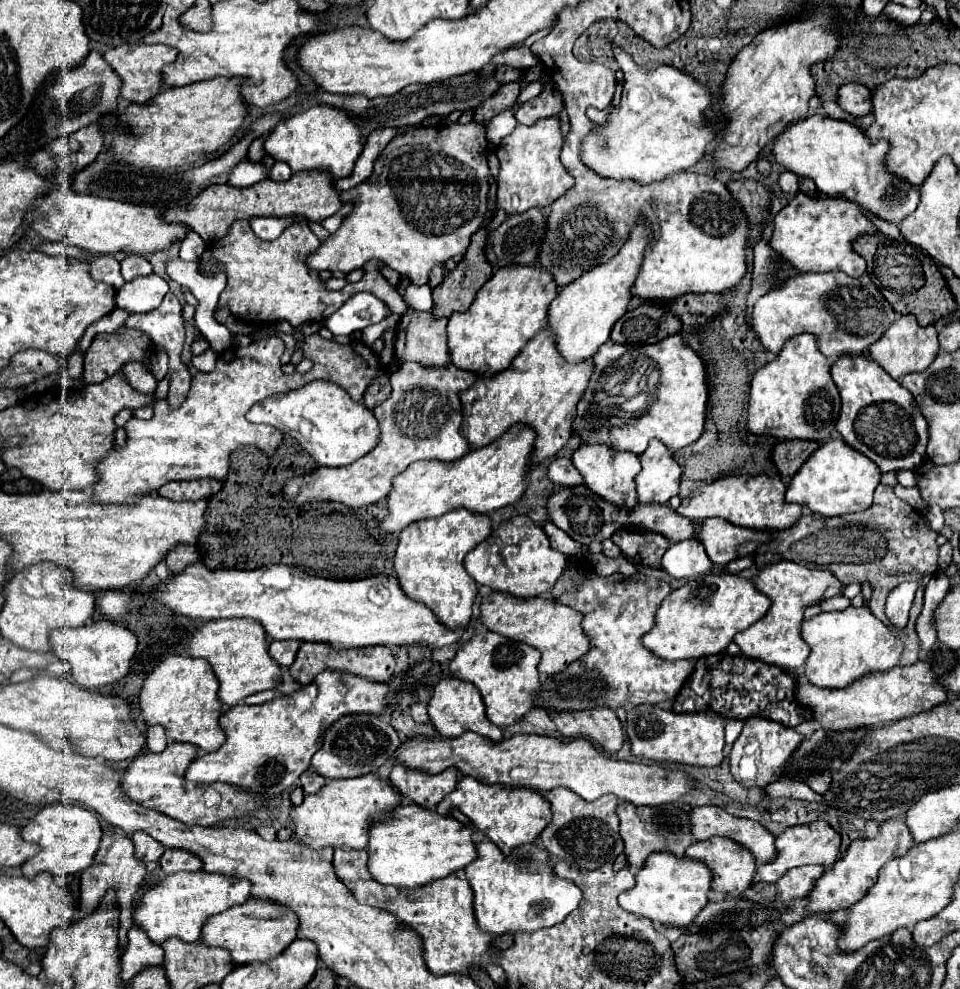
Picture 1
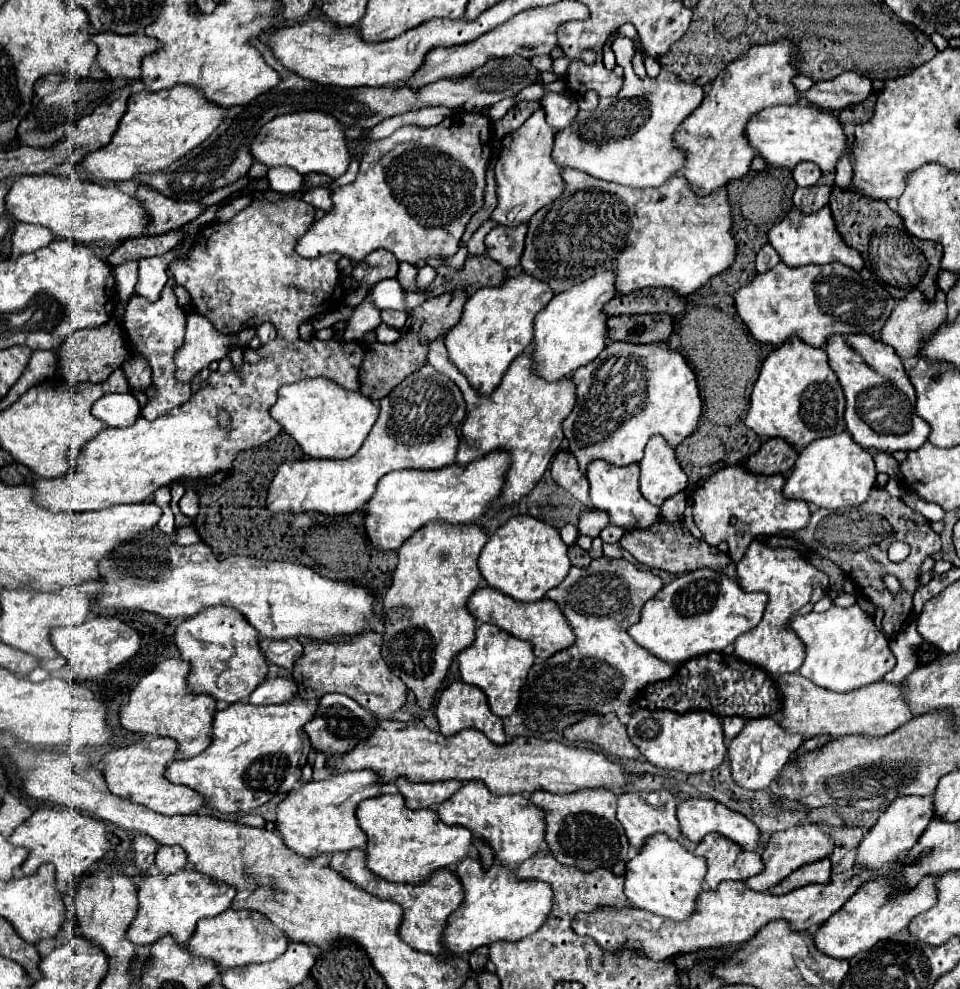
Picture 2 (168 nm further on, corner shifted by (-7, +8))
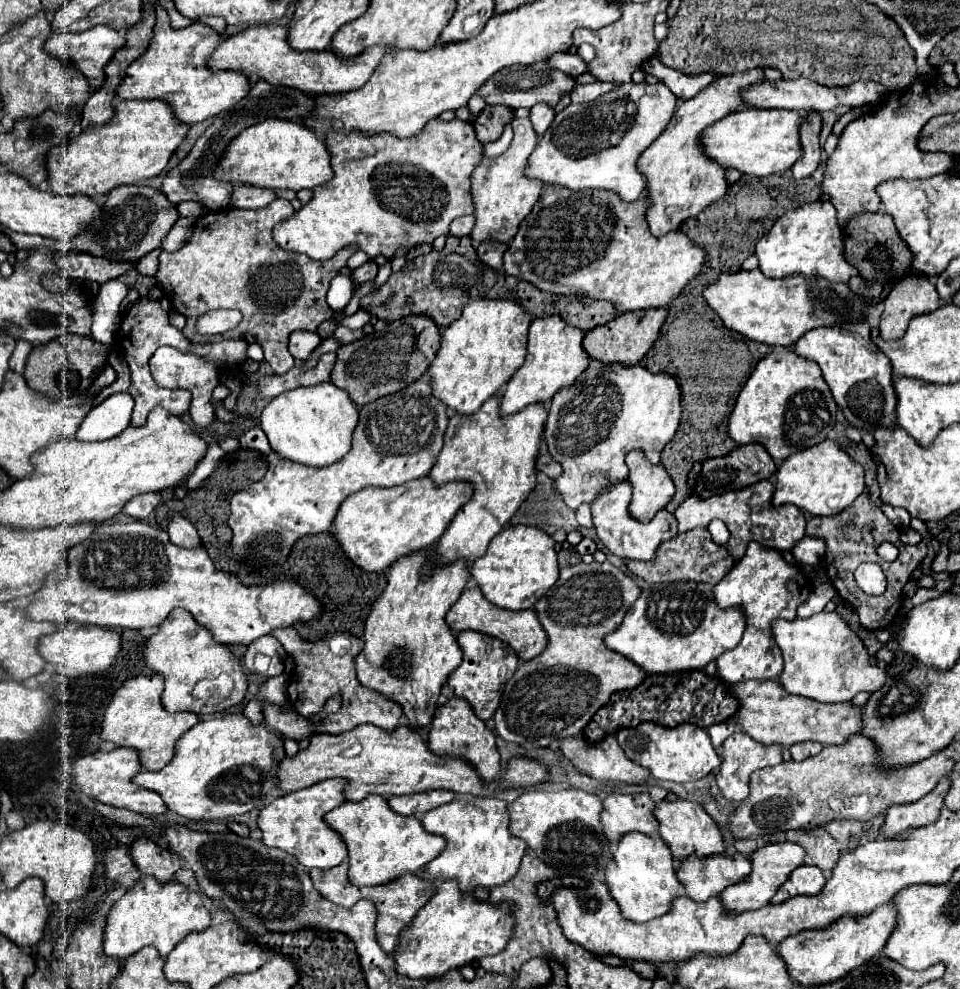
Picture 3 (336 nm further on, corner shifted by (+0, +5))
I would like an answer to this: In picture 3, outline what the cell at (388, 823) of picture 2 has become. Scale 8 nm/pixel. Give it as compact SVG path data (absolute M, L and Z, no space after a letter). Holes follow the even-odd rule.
M369 795L363 801L345 801L327 813L327 825L341 833L349 849L349 881L357 887L383 885L405 873L417 873L431 863L447 845L441 835L427 833L413 815L401 817L393 813L381 795Z

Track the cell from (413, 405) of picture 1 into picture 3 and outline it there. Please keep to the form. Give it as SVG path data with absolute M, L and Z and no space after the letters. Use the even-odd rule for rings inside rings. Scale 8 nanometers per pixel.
M421 377L393 395L363 405L359 415L353 449L333 465L317 469L281 459L275 453L267 455L269 469L265 477L231 499L229 527L233 531L231 553L235 557L253 567L283 563L299 537L331 531L337 511L349 495L369 485L401 485L431 471L443 447L449 417L445 403L433 395L429 377Z

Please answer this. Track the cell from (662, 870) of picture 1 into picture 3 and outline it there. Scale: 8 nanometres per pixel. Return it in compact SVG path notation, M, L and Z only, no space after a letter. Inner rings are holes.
M627 833L621 837L617 851L613 853L613 861L605 869L605 883L623 917L637 923L669 913L673 901L685 889L675 875L673 855L669 853L669 847L659 837L649 837L643 833Z

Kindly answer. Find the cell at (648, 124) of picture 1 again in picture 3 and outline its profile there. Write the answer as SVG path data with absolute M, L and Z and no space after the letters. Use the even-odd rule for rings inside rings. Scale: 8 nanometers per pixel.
M625 83L617 91L603 93L591 103L569 105L559 111L551 127L541 137L537 149L529 157L527 175L541 179L547 185L565 185L569 189L611 189L623 197L623 201L635 201L647 189L647 177L639 171L637 161L641 153L665 131L677 107L677 97L663 83Z

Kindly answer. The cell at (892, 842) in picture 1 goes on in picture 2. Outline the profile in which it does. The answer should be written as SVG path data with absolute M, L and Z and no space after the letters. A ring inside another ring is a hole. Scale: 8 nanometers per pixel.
M898 796L878 818L878 822L872 826L870 832L864 834L856 862L870 866L870 868L890 868L892 862L896 862L900 856L908 854L910 848L916 844L920 834L924 832L924 826L932 820L932 796L920 798L920 796Z

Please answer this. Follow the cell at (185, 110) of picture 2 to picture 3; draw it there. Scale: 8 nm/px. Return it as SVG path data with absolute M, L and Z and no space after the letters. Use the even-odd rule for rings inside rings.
M115 99L115 117L101 125L83 129L75 141L69 141L63 149L49 153L49 189L57 195L85 193L97 197L109 193L119 185L133 185L159 175L175 149L189 133L189 125L181 123L169 103L161 99Z

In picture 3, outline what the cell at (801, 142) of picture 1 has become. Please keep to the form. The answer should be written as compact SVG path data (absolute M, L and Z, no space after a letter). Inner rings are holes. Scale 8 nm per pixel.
M747 107L705 129L701 141L705 143L705 151L709 153L709 157L713 157L717 163L739 169L745 175L767 177L771 173L783 173L791 169L791 165L803 155L799 135L803 121L805 117L801 111Z

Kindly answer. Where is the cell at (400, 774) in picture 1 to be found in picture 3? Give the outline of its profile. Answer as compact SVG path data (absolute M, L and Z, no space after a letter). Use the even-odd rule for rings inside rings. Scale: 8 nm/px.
M437 789L437 791L423 791L423 793L411 793L411 795L393 795L389 797L389 805L399 815L425 815L427 811L445 805L455 799L453 791Z

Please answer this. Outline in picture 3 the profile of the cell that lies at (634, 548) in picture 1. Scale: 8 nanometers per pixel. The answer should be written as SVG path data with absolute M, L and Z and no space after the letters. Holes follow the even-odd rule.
M693 529L687 533L679 533L673 539L659 545L655 557L651 561L625 561L627 569L635 573L637 577L649 581L649 583L671 583L671 581L703 581L717 585L735 565L733 557L727 553L725 547L719 547L711 541L711 535L707 529Z

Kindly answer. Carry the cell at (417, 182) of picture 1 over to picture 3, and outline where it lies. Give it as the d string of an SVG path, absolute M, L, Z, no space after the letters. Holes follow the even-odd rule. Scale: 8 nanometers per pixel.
M433 119L427 121L425 129L421 129L417 135L405 139L391 133L329 133L325 143L333 157L331 167L335 175L329 183L315 187L313 199L295 211L291 219L275 227L273 237L285 251L295 251L311 259L325 261L339 249L357 245L357 249L367 253L369 259L375 259L377 255L385 255L387 259L405 257L417 245L433 243L439 235L447 235L453 219L473 213L473 203L469 197L471 173L483 159L483 145L475 135L473 125L467 121Z

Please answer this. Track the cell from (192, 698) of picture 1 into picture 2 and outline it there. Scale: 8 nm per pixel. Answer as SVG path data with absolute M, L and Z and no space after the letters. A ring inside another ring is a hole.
M168 658L160 662L140 684L132 690L128 704L120 708L120 724L134 734L156 734L176 740L176 758L192 758L210 744L210 728L216 712L216 702L210 696L194 696L186 690L188 662Z

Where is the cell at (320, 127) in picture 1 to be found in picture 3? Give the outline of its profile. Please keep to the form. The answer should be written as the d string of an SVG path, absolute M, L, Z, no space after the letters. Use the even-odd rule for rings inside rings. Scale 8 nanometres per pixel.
M265 119L233 139L225 157L219 161L215 169L215 177L221 181L231 183L247 183L255 187L267 189L313 189L317 185L325 185L333 177L331 169L331 153L313 129L307 129L301 121L287 121L287 119Z

